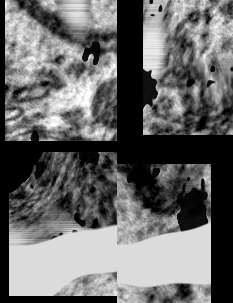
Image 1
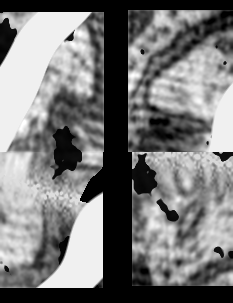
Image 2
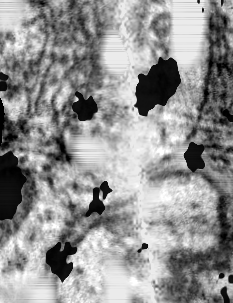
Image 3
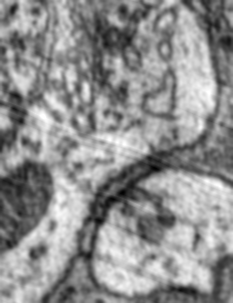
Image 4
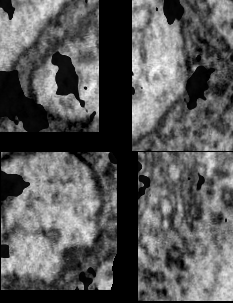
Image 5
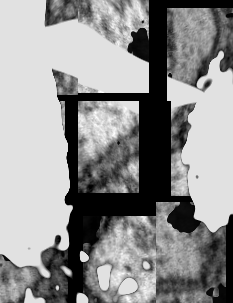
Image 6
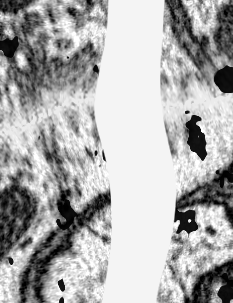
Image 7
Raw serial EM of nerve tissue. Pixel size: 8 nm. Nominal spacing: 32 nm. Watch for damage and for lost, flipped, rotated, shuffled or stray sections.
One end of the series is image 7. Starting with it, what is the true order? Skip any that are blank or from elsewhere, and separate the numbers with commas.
7, 1, 2, 3, 4, 6, 5

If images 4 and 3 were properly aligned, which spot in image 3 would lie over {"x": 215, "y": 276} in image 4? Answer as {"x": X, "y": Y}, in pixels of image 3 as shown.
{"x": 185, "y": 277}

